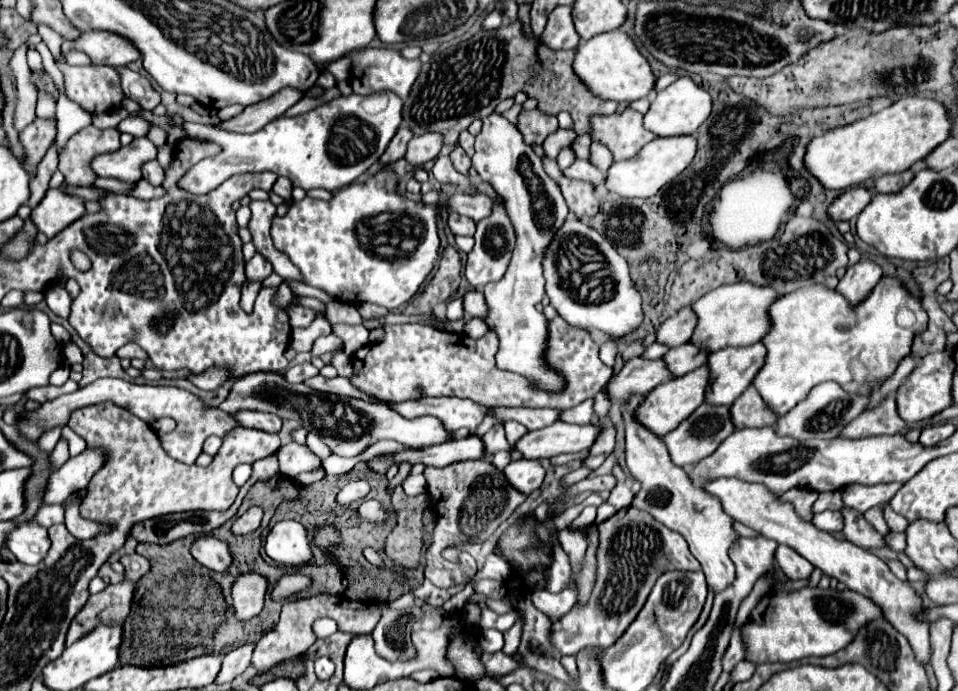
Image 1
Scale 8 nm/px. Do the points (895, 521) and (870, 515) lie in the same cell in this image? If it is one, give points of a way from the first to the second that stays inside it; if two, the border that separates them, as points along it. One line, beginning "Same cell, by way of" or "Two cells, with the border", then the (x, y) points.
Two cells, with the border (884, 503), (885, 506), (883, 506), (883, 517), (887, 521), (887, 524), (889, 525), (889, 528), (892, 532)

